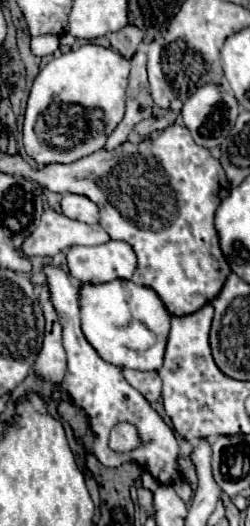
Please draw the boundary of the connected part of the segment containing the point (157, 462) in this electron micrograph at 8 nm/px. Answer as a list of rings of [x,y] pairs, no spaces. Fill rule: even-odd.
[[[53,265],[45,267],[45,275],[51,291],[51,303],[55,305],[63,325],[63,347],[67,351],[67,373],[61,387],[67,391],[71,401],[79,405],[89,417],[91,431],[97,435],[92,446],[93,455],[107,467],[119,467],[125,461],[135,461],[137,465],[143,467],[143,471],[149,471],[161,485],[171,485],[181,477],[179,465],[177,465],[179,443],[171,427],[151,407],[151,403],[125,381],[125,377],[121,375],[121,369],[103,361],[99,353],[85,339],[79,325],[79,285],[71,283],[69,275]],[[119,421],[129,421],[137,425],[137,429],[141,431],[141,439],[145,439],[145,443],[137,451],[131,451],[127,457],[117,455],[115,451],[109,449],[108,445],[111,429]]]

